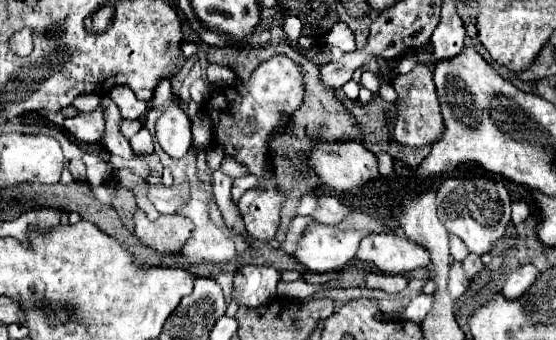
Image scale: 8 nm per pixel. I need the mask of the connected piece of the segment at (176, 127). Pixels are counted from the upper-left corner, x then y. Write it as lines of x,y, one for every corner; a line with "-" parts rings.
175,98
157,120
157,142
173,160
187,154
191,146
191,120
179,108
179,98

